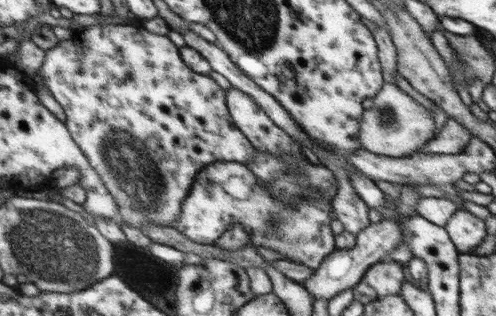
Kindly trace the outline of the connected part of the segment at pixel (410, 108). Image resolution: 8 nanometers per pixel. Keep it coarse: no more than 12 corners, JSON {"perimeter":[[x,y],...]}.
{"perimeter":[[388,82],[359,126],[363,149],[403,158],[432,139],[430,110]]}

